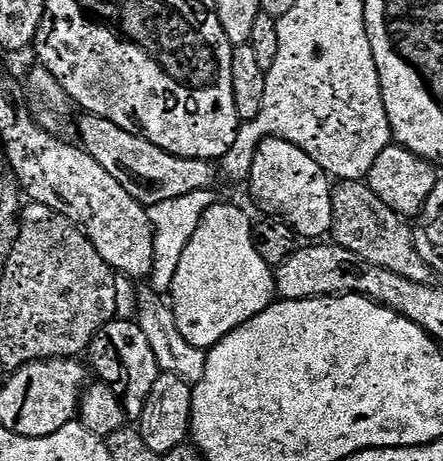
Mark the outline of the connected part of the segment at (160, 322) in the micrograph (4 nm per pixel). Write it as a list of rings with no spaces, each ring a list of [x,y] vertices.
[[[122,275],[116,276],[116,318],[120,321],[135,321],[145,331],[145,336],[149,339],[149,347],[153,347],[153,355],[157,355],[157,363],[160,370],[165,373],[177,375],[181,380],[194,383],[201,379],[203,374],[203,364],[207,362],[207,355],[204,350],[193,347],[193,343],[185,340],[185,335],[177,331],[177,319],[173,315],[170,304],[163,301],[147,286],[147,283],[139,289],[139,294],[134,287],[136,285],[132,278]]]

